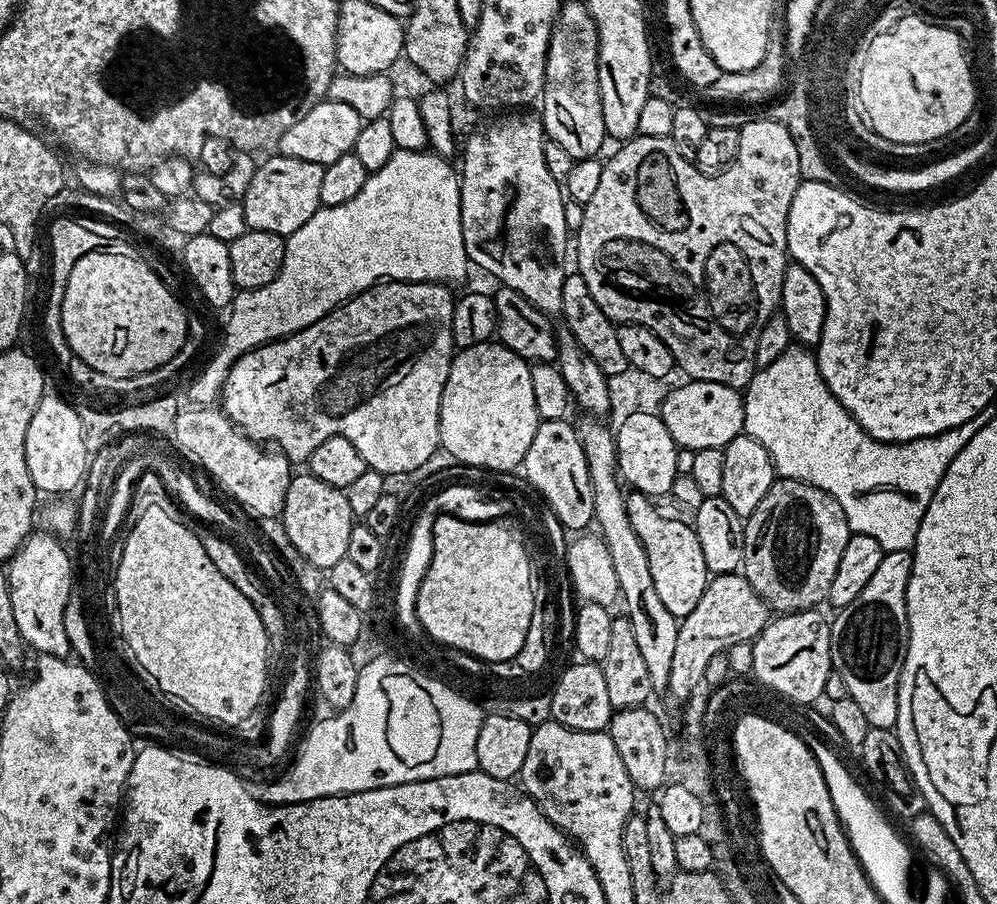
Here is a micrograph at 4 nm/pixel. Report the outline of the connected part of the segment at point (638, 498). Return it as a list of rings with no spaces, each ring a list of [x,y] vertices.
[[[629,491],[625,495],[625,500],[627,517],[630,518],[630,524],[646,550],[654,588],[670,614],[681,620],[696,608],[710,579],[696,529],[689,523],[687,525],[682,520],[658,512],[653,506],[655,503],[642,492]]]

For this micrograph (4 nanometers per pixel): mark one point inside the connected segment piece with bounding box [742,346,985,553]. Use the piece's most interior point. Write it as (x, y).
(883, 489)

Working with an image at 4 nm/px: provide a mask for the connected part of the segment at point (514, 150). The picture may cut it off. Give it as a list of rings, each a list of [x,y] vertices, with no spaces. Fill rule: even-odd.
[[[516,110],[511,114],[500,114],[497,120],[492,120],[489,124],[484,124],[481,128],[476,128],[468,136],[468,141],[463,141],[462,156],[464,152],[464,165],[459,165],[458,175],[460,177],[460,217],[462,218],[462,242],[466,246],[466,254],[473,265],[476,264],[484,272],[489,272],[494,279],[503,287],[510,290],[518,290],[526,302],[530,302],[538,310],[545,312],[549,318],[560,316],[562,310],[562,282],[566,275],[564,269],[564,251],[570,248],[570,228],[568,232],[568,216],[564,213],[564,204],[566,205],[566,196],[562,191],[561,181],[550,174],[546,166],[546,154],[544,153],[544,141],[546,133],[544,130],[544,121],[539,115],[531,116],[531,111]]]

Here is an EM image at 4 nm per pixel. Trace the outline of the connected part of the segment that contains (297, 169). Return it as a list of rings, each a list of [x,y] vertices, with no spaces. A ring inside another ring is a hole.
[[[273,154],[256,169],[242,201],[246,222],[254,230],[266,230],[282,237],[293,236],[322,207],[322,174],[324,165],[302,162],[302,158]]]

